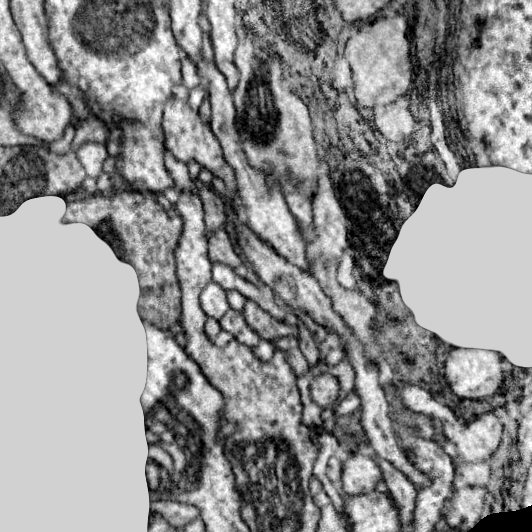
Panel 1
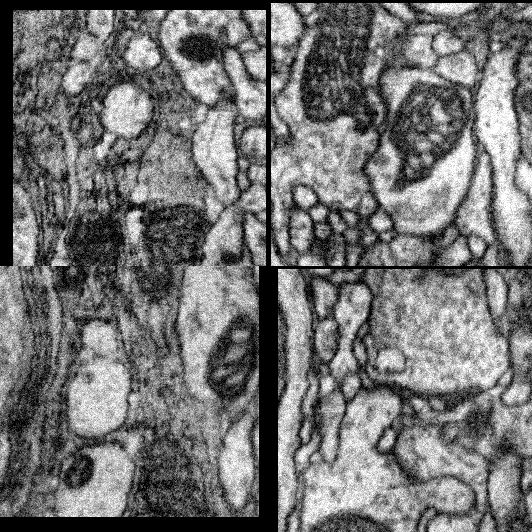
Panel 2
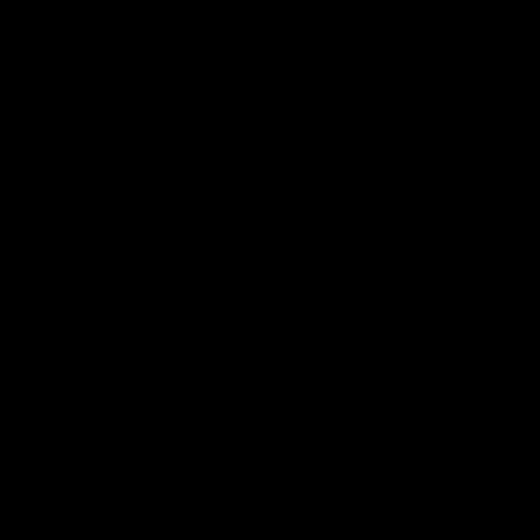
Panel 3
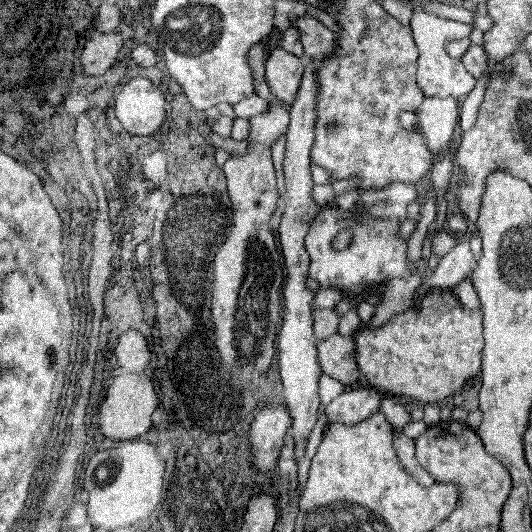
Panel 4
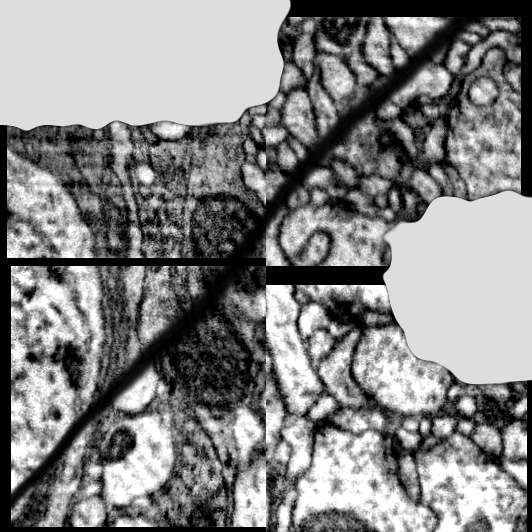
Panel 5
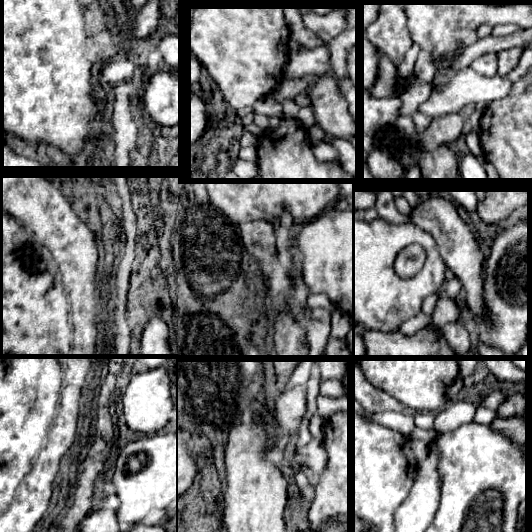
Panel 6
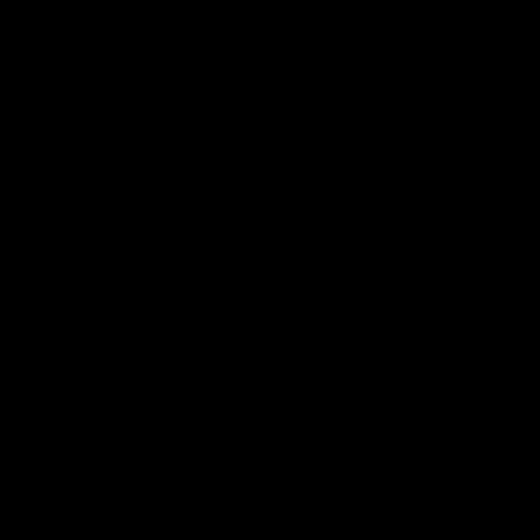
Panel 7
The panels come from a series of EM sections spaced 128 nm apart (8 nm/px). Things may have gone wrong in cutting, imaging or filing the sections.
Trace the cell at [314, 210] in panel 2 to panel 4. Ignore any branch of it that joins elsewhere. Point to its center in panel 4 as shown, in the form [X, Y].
[347, 201]

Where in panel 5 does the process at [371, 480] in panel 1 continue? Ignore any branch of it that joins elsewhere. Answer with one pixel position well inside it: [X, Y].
[298, 118]

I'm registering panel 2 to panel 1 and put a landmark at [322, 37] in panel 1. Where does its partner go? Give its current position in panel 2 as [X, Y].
[139, 448]

